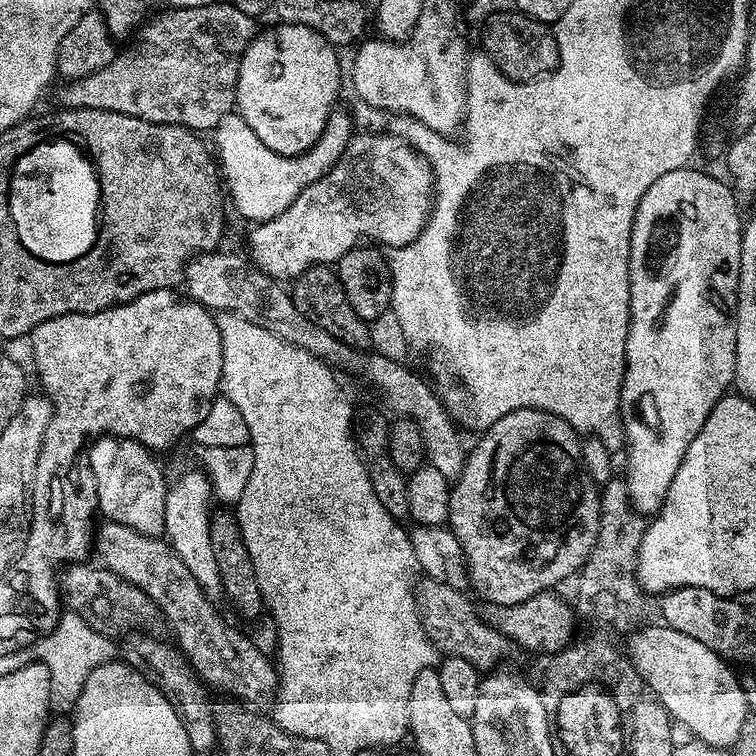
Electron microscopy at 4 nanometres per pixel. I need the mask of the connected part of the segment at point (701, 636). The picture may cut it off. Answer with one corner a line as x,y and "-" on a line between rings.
694,586
675,588
659,597
659,619
668,627
682,634
690,634
702,642
702,646
710,646
725,660
737,662
744,656
744,648
752,644
752,616
739,604
739,599
719,596
710,590
702,590

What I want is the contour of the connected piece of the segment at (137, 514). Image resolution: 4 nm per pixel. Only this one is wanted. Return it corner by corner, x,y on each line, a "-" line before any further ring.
101,436
92,441
88,450
90,466
96,479
96,506
99,515
105,521
113,520
122,526
130,526
130,530
138,530
138,534
163,537
165,521
166,496
169,481
164,481
164,472
155,460
153,453
145,448
138,440
131,440
125,436

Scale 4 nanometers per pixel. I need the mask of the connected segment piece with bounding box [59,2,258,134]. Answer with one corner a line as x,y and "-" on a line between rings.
210,2
206,6
194,6
193,8
173,8
169,7
168,12
160,12
156,17
145,19
135,33
132,45
128,49
121,51
102,70
94,70
94,74
84,76
80,80
69,80
60,92
60,104
65,108
93,108
94,110
110,110
118,114
126,114
134,118
142,118
151,124
177,124
183,128
190,128
197,134
211,133
222,122
222,118
233,115
236,106
236,91
238,90
238,70
242,62
242,54
250,46
250,42
256,37
258,31
257,21
248,16
242,10
238,10
230,2
216,4

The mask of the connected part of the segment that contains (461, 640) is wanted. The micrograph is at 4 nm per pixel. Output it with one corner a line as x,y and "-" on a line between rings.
421,579
415,585
416,609
420,612
420,620
424,623
424,629
428,631
428,637
432,639
432,643
444,656
457,656
458,658
466,658
466,662
470,662
478,670
492,670
497,667
496,663
507,654
510,649
510,641
484,619
483,615
478,613
478,608
471,604
463,595
461,589
451,588
437,580

